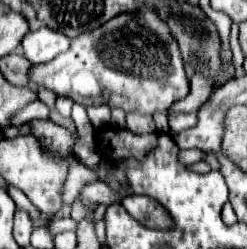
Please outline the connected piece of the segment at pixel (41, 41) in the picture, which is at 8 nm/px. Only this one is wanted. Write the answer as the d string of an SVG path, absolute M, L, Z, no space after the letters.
M46 26L28 32L28 34L22 38L22 42L20 42L22 52L24 52L24 58L26 58L30 64L50 62L50 60L56 58L58 54L66 52L66 50L68 50L68 44L70 44L70 38L68 38L68 36L64 36L62 32L50 30L50 28L46 28Z

